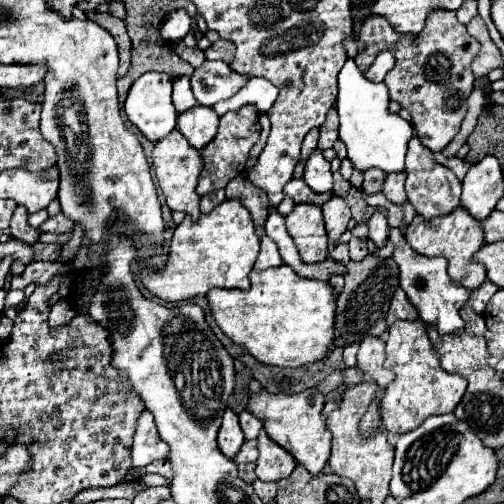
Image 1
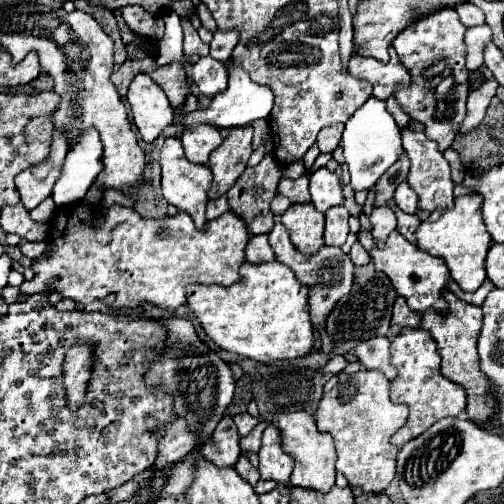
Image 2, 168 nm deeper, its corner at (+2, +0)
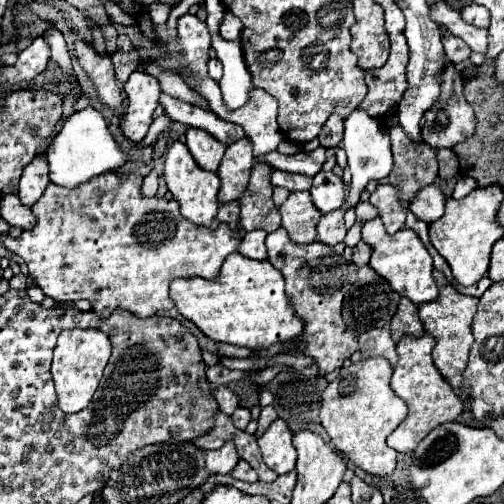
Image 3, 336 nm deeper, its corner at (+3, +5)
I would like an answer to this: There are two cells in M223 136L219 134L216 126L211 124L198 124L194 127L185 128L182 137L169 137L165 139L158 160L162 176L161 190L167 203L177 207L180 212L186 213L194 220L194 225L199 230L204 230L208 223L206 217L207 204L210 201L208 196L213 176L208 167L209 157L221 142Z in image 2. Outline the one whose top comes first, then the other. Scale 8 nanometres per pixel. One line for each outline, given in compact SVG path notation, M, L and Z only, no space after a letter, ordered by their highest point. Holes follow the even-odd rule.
M198 124L194 127L185 128L180 138L184 147L185 157L196 165L208 165L212 151L215 151L223 136L219 134L216 126L211 124Z
M169 137L164 141L163 148L158 160L162 176L161 190L167 203L177 207L180 212L186 213L194 220L194 225L199 230L204 230L208 223L206 217L207 204L210 201L208 196L213 176L208 165L196 165L191 163L184 154L184 147L177 137Z

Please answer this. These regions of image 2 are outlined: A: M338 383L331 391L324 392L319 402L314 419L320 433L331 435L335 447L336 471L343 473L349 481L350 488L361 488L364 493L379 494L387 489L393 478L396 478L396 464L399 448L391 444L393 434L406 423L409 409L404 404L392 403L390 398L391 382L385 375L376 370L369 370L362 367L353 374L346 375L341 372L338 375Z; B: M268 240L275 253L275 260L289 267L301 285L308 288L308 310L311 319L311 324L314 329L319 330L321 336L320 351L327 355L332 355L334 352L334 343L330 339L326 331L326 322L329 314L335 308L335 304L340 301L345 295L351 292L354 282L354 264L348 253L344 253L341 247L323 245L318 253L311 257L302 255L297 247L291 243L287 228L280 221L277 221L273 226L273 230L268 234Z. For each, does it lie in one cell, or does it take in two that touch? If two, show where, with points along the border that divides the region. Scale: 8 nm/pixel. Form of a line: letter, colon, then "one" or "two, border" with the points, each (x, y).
A: one
B: one

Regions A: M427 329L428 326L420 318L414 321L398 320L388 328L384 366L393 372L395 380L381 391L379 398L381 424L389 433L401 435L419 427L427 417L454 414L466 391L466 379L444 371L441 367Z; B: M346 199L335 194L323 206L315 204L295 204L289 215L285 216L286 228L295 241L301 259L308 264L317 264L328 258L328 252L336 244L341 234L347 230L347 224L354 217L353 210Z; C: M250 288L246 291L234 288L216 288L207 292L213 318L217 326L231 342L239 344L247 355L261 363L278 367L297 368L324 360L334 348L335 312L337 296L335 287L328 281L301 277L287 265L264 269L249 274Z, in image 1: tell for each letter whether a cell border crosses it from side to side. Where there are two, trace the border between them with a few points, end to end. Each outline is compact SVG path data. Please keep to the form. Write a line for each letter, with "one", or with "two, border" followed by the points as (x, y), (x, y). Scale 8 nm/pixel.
A: one
B: two, border (321, 206), (325, 232), (332, 245)
C: one

